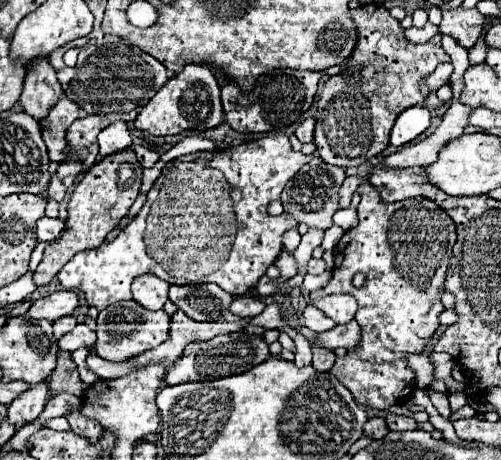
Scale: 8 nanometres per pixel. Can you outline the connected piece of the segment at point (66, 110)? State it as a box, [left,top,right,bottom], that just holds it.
[40,97,80,163]

